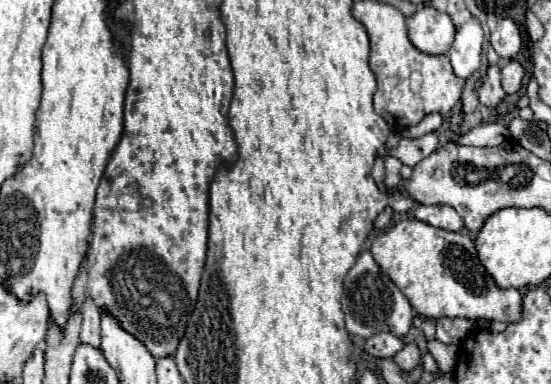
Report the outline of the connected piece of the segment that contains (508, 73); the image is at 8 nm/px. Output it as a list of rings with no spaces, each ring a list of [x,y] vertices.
[[[510,61],[502,67],[502,87],[506,93],[516,93],[522,87],[522,79],[524,79],[524,69],[518,61]]]

